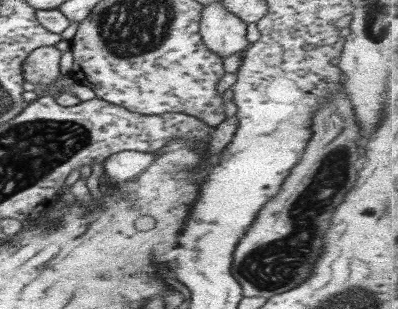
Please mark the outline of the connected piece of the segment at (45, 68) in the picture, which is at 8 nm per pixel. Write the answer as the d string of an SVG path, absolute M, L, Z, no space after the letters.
M40 46L33 49L21 65L22 79L42 88L51 88L59 80L59 56L61 51L51 46Z

